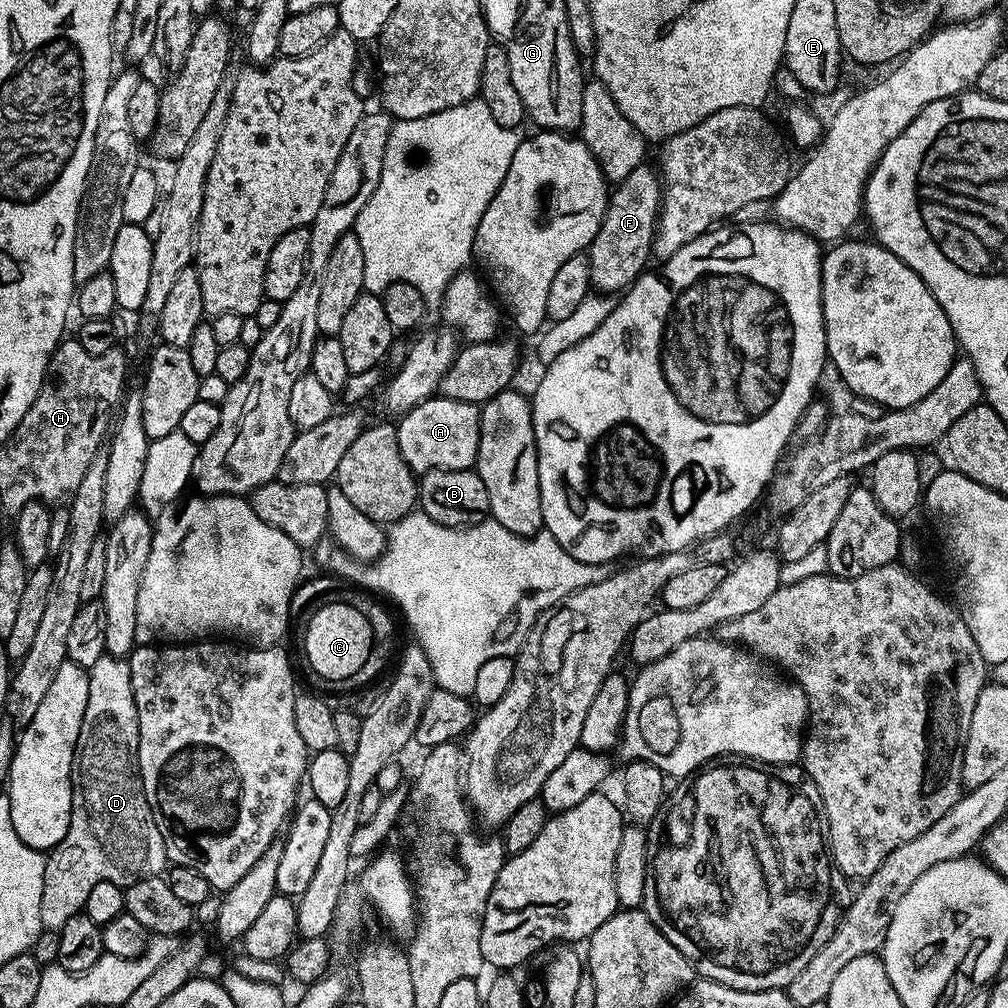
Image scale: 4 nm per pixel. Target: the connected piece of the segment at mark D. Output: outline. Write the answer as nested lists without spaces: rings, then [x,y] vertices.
[[[106,654],[102,658],[98,658],[98,662],[94,662],[92,668],[87,669],[87,674],[90,698],[86,698],[86,714],[82,714],[82,730],[78,730],[78,742],[72,759],[72,813],[70,814],[70,826],[66,830],[66,838],[62,838],[60,845],[47,853],[46,878],[42,886],[42,926],[45,930],[59,930],[66,922],[66,918],[81,912],[86,897],[90,894],[90,889],[98,886],[98,882],[114,882],[119,888],[125,889],[142,878],[161,875],[170,864],[164,839],[158,830],[158,822],[154,822],[152,807],[146,798],[146,790],[142,786],[142,778],[140,777],[140,767],[138,766],[138,742],[140,741],[138,710],[134,706],[134,686],[130,682],[130,666],[127,659]]]

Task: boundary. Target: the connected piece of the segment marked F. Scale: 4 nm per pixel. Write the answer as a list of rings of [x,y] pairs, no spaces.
[[[639,164],[611,189],[598,234],[586,249],[592,288],[600,294],[620,294],[649,267],[656,217],[660,214],[662,185],[655,167]]]

